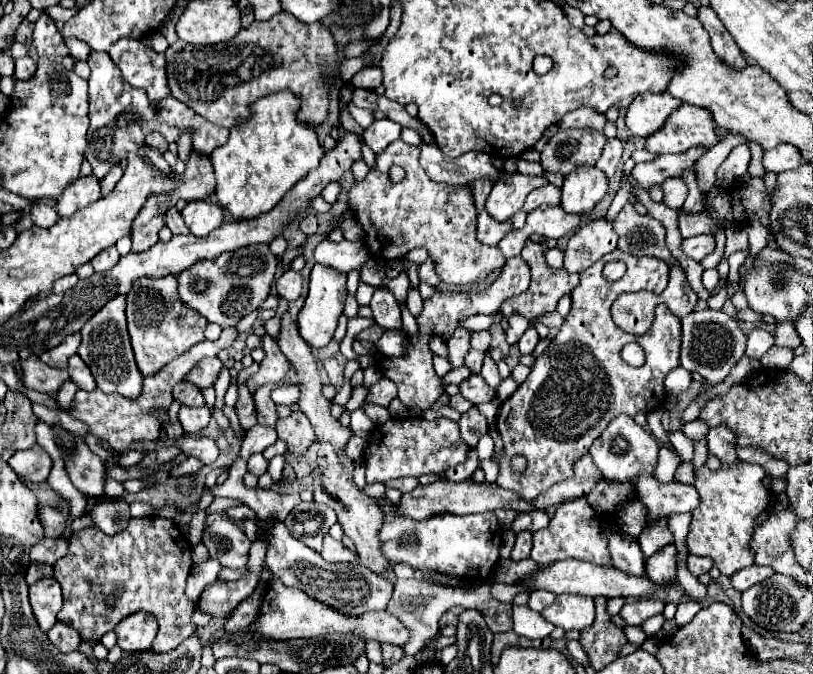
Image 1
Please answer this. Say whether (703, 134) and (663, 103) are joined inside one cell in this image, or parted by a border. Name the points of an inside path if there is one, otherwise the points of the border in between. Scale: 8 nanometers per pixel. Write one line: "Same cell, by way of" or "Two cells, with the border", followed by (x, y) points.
Two cells, with the border (646, 138), (663, 129), (668, 118), (679, 109), (682, 103)

